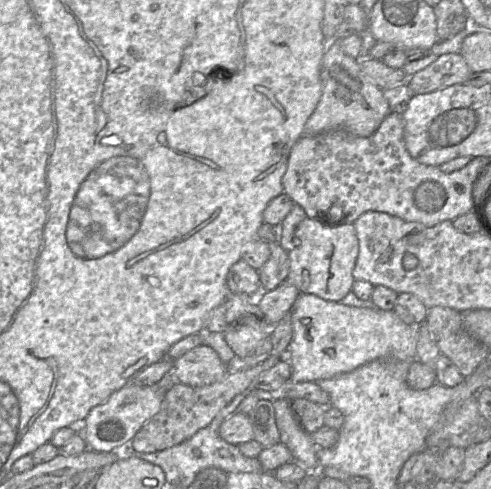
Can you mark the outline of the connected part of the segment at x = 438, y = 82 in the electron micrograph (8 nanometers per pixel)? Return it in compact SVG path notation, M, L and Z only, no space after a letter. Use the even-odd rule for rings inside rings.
M460 53L444 54L409 77L407 85L414 95L425 94L455 84L465 84L472 73Z

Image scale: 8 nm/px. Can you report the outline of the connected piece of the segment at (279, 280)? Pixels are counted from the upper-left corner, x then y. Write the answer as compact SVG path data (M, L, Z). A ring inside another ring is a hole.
M277 240L268 243L270 257L265 264L257 270L259 273L262 291L271 291L287 280L290 261L288 252L284 250Z

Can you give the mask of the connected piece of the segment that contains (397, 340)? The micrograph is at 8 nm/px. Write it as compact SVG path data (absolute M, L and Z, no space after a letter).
M300 293L300 295L298 296L298 298L296 299L296 301L294 302L292 306L292 309L290 310L290 315L291 315L292 326L293 326L293 337L288 346L288 349L286 352L286 358L282 358L282 359L289 360L291 364L292 374L290 376L290 381L292 382L296 382L296 383L297 382L316 382L322 379L330 379L330 378L339 376L341 374L350 372L361 365L364 365L368 362L371 362L377 359L396 359L396 360L402 360L402 361L417 360L416 348L417 348L417 342L418 342L418 336L419 336L418 326L406 324L394 313L393 310L384 311L376 307L363 308L363 307L347 306L344 304L341 304L340 302L323 300L322 298L319 298L316 295Z

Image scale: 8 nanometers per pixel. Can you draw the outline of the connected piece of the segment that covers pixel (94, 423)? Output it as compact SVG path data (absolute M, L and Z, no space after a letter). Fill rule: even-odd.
M129 383L114 392L105 402L91 409L84 420L82 436L87 449L95 452L120 452L141 427L160 410L165 393L153 386Z

